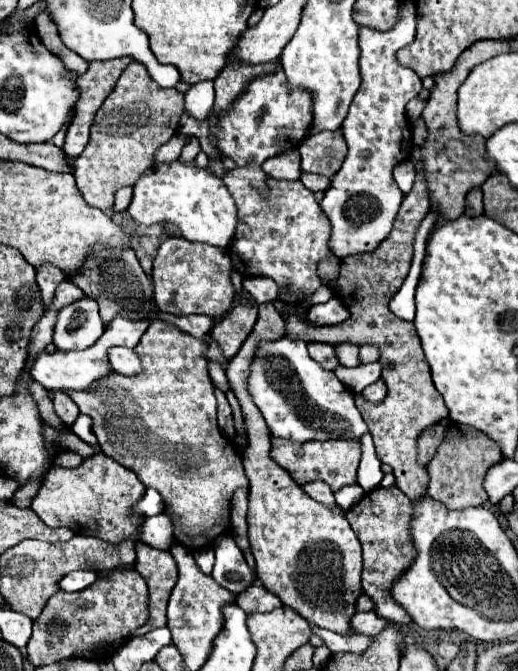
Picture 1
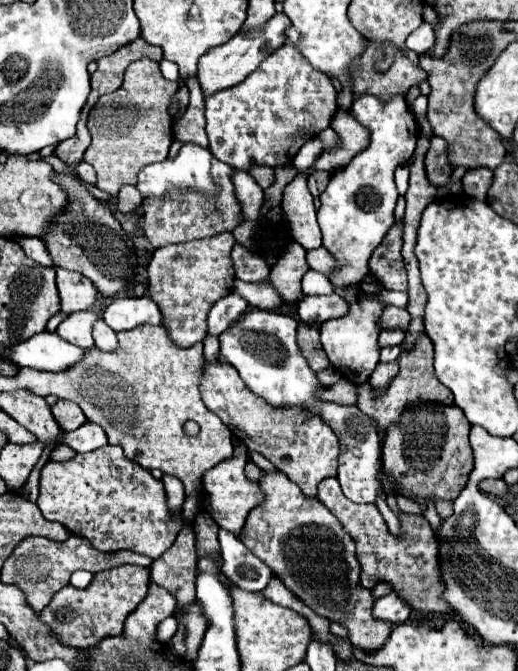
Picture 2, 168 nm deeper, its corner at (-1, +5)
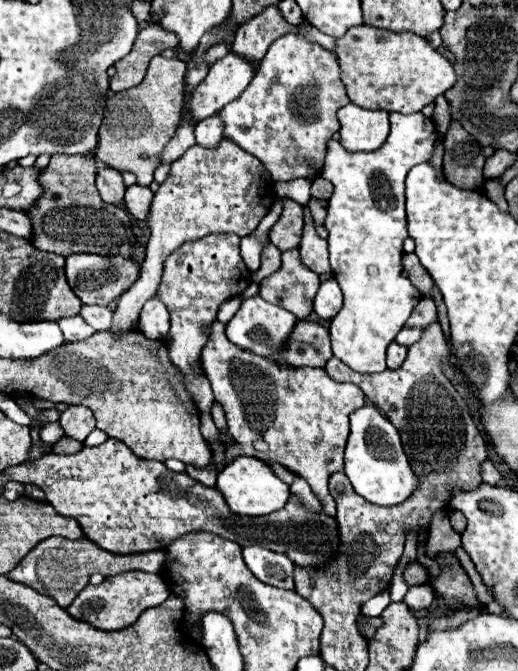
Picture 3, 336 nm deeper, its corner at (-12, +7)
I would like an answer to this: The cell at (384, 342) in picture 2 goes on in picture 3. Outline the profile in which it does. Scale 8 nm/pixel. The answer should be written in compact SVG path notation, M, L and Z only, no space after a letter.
M422 297L416 309L412 311L410 319L406 321L406 327L428 327L436 319L438 319L438 311L432 297Z

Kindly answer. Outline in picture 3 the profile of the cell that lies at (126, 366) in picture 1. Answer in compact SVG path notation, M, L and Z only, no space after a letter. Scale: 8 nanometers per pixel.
M82 305L80 317L96 331L110 331L112 327L112 311L102 305Z

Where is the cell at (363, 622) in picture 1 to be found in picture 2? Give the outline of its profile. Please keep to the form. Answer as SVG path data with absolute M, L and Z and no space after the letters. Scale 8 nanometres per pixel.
M389 593L381 599L377 599L373 605L373 617L377 617L379 621L387 621L391 625L405 623L409 613L411 613L409 605L401 597L397 597L395 593Z

